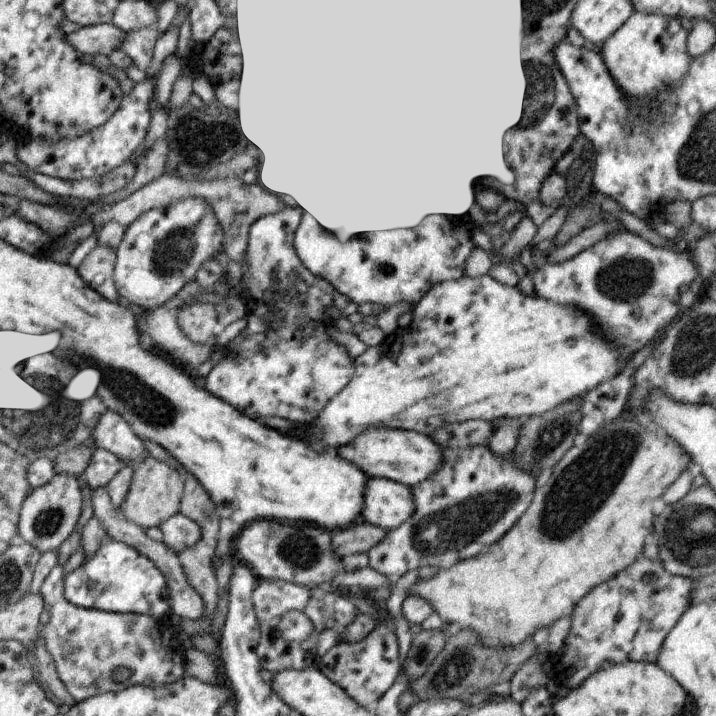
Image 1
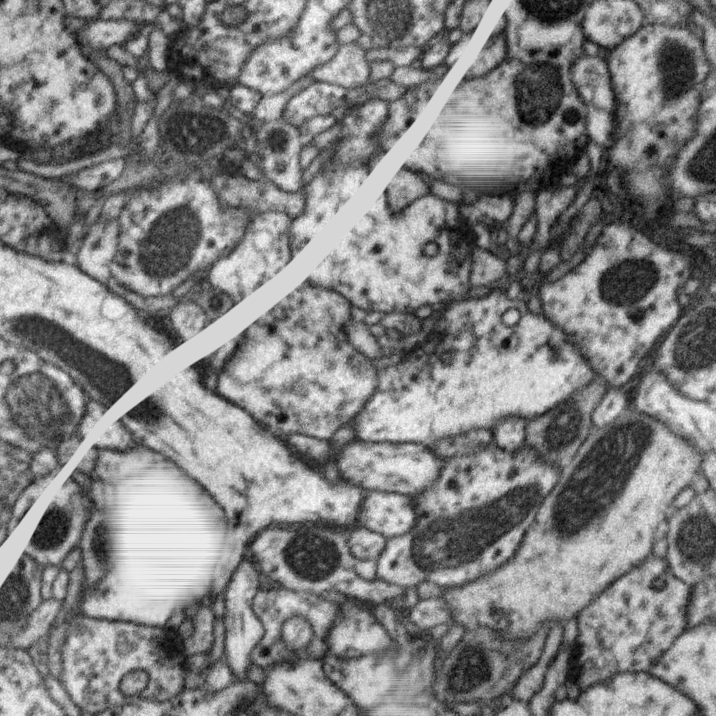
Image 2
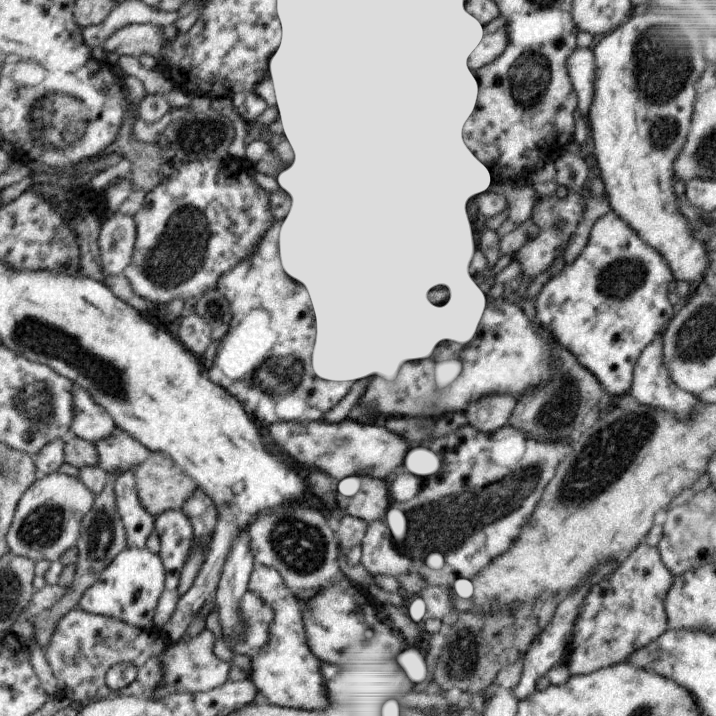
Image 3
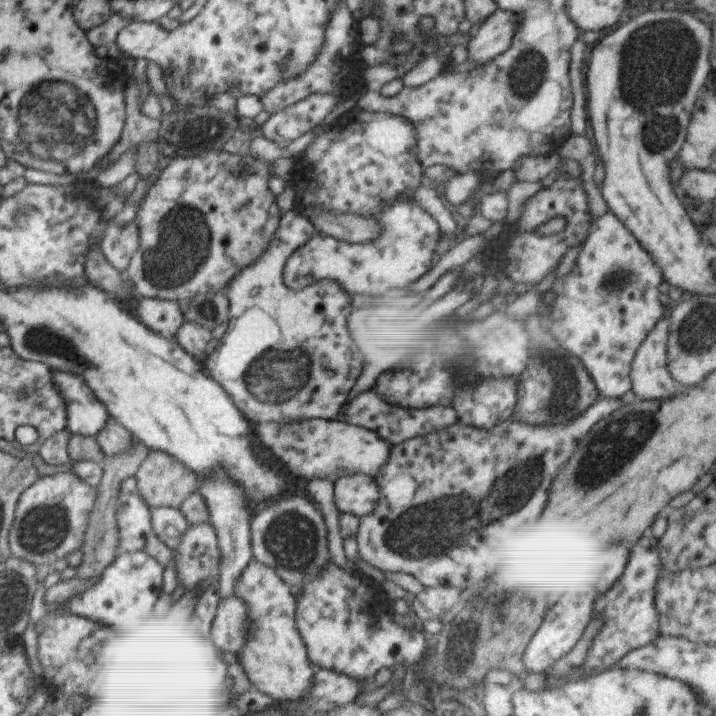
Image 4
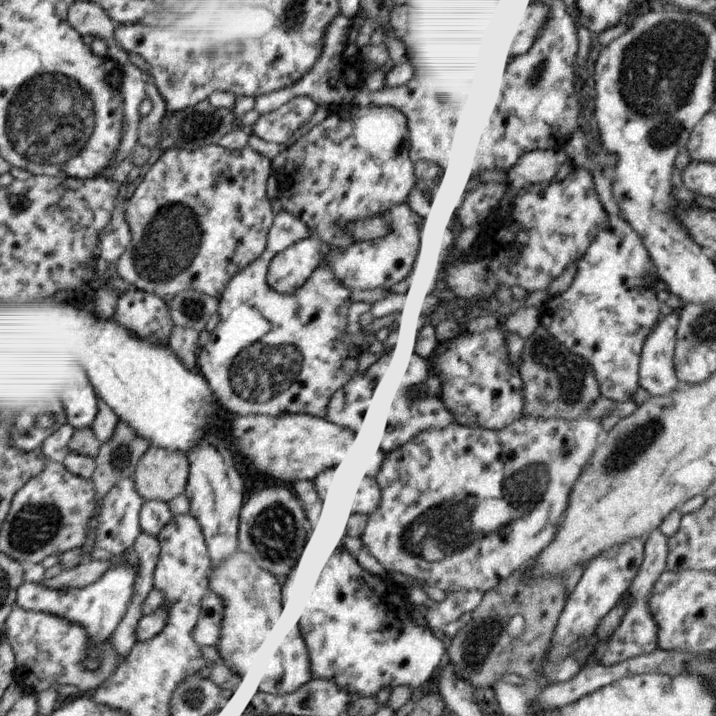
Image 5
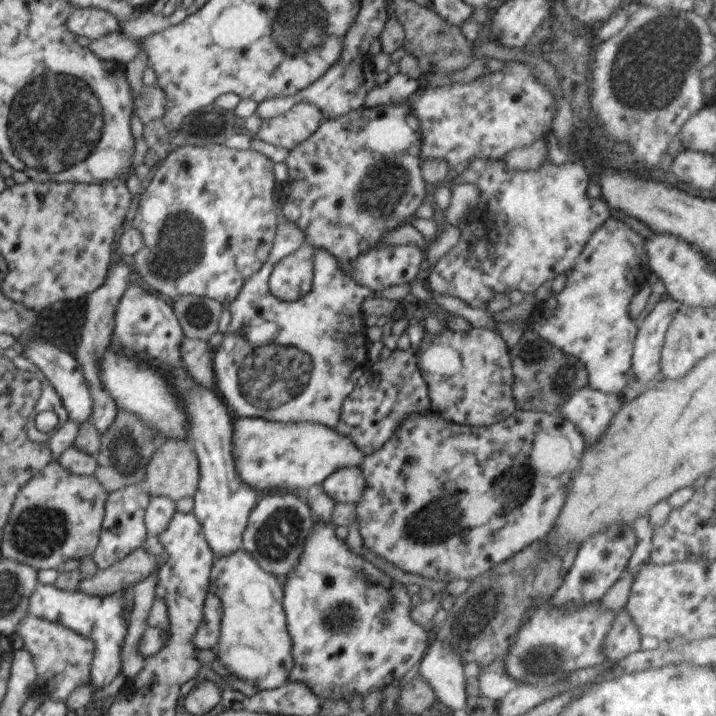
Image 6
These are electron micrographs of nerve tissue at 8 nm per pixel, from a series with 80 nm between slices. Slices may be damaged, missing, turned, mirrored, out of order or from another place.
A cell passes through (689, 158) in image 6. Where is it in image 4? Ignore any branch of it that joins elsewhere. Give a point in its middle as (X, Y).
(706, 186)

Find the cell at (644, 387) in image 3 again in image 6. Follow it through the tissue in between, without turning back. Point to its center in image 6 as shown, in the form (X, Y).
(650, 341)

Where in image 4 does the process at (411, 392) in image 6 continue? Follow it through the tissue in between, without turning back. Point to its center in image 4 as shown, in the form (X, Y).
(397, 425)

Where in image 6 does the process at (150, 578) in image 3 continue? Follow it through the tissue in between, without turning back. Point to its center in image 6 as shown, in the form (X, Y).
(101, 618)

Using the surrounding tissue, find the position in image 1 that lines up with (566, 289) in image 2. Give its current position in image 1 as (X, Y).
(560, 283)

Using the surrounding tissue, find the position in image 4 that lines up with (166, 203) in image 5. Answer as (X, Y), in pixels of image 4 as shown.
(174, 206)

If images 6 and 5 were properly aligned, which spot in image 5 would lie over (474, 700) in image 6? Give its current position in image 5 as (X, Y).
(490, 707)

